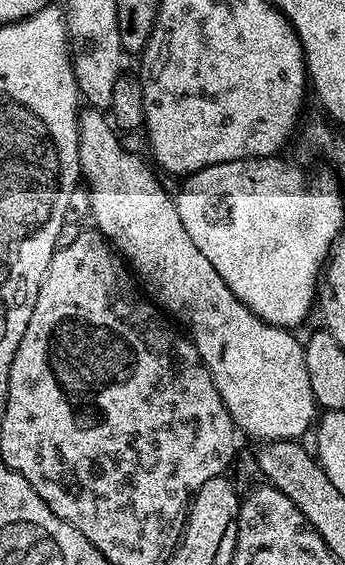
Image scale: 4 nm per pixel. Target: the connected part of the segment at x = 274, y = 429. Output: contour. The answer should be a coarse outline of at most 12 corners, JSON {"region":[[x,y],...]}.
{"region":[[101,111],[79,115],[93,227],[188,333],[239,433],[302,438],[303,345],[196,250]]}

